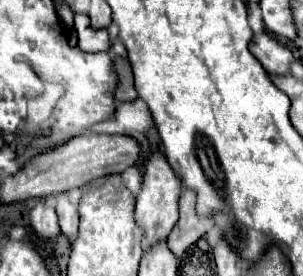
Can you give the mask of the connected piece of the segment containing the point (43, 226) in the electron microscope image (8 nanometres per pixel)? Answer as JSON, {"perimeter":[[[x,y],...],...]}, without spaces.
{"perimeter":[[[40,200],[40,202],[30,210],[30,224],[32,224],[32,230],[34,230],[42,240],[54,238],[54,236],[60,232],[56,212],[54,212],[54,208],[52,208],[50,204],[46,204],[44,200]]]}

